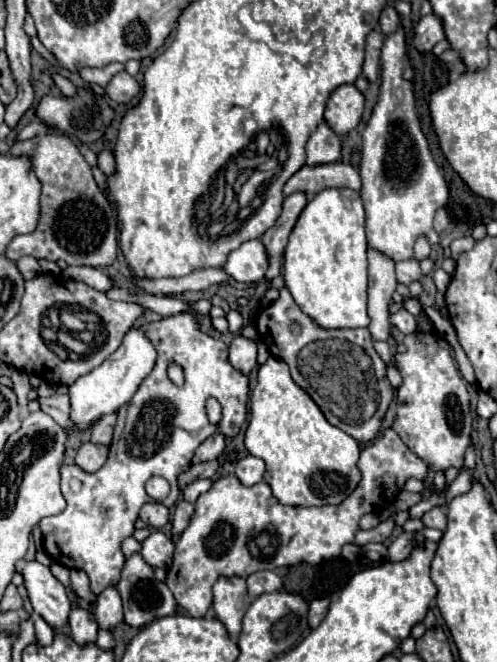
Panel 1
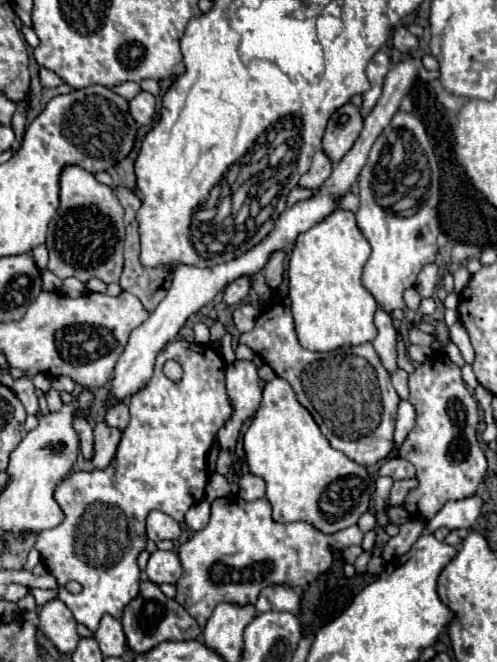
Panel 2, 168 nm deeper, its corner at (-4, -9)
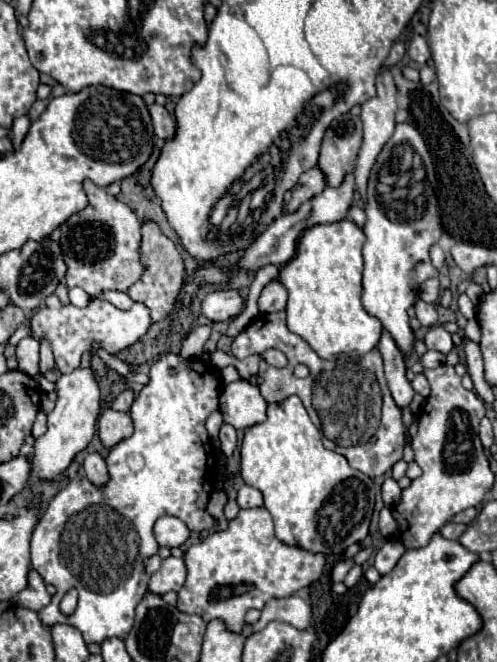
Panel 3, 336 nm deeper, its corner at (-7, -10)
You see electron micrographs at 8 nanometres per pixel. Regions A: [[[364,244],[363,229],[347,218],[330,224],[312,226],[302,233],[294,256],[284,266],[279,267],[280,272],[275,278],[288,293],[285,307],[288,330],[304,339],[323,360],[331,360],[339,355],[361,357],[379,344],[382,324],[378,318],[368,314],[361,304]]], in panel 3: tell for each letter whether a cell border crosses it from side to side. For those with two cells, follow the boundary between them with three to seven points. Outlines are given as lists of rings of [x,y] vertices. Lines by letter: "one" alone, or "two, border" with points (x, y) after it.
A: one

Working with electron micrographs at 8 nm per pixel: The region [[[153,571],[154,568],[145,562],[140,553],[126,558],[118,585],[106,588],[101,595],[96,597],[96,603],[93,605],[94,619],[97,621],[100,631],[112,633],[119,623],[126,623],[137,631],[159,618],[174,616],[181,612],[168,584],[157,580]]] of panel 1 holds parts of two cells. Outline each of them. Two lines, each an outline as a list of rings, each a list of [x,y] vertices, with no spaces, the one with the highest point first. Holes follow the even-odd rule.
[[[135,553],[130,558],[126,558],[124,568],[122,568],[120,582],[116,586],[122,600],[124,611],[124,623],[137,631],[144,628],[151,622],[164,618],[164,616],[174,616],[181,612],[180,606],[175,601],[168,584],[157,580],[154,568],[149,566],[140,553]]]
[[[116,587],[106,588],[101,592],[101,595],[96,597],[92,610],[100,631],[112,633],[119,623],[124,623],[122,600]]]

